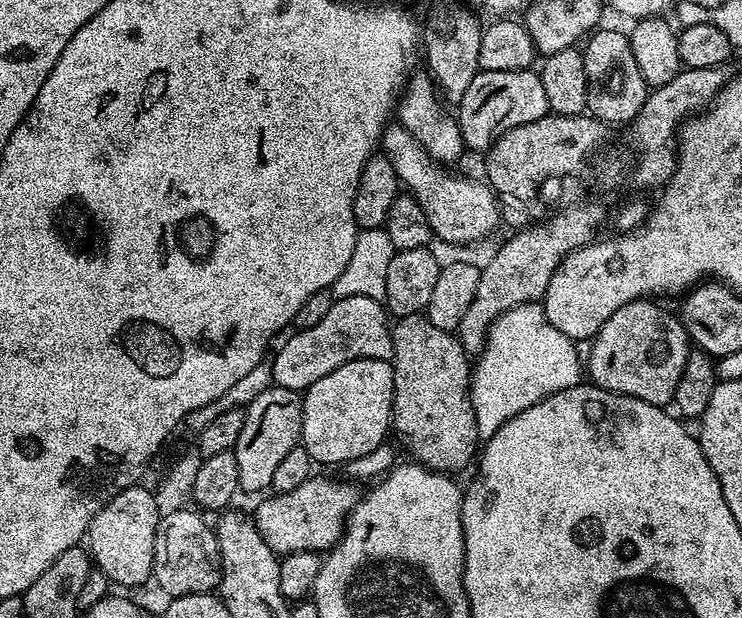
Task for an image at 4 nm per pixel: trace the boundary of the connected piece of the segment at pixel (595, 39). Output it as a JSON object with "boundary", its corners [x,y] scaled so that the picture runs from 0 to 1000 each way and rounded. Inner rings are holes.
{"boundary":[[[813,45],[799,50],[784,78],[792,134],[791,180],[821,204],[845,202],[865,178],[876,144],[865,126],[865,113],[860,113],[860,100],[854,100],[854,81],[849,81],[846,52]]]}

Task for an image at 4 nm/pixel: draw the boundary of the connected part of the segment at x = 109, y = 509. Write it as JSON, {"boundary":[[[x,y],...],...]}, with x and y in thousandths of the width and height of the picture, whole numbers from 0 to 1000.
{"boundary":[[[179,786],[164,793],[142,822],[132,825],[132,832],[124,840],[124,850],[119,853],[116,869],[128,917],[137,929],[143,929],[143,935],[152,947],[163,945],[167,951],[183,951],[187,945],[205,939],[208,877],[217,832],[206,791],[189,788]]]}

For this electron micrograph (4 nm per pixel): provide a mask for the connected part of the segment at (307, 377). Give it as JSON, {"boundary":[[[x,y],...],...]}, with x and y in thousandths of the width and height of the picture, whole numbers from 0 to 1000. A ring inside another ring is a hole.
{"boundary":[[[460,479],[449,487],[443,506],[427,526],[400,532],[381,557],[369,583],[365,581],[364,586],[367,615],[373,626],[411,634],[418,623],[429,618],[430,612],[437,612],[439,605],[445,605],[469,584],[527,584],[528,576],[530,544],[519,494],[513,487],[492,479]]]}

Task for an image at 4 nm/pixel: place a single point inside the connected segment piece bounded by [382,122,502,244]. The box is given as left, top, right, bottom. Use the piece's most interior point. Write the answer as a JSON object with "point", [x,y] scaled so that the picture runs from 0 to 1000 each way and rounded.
{"point":[620,340]}

